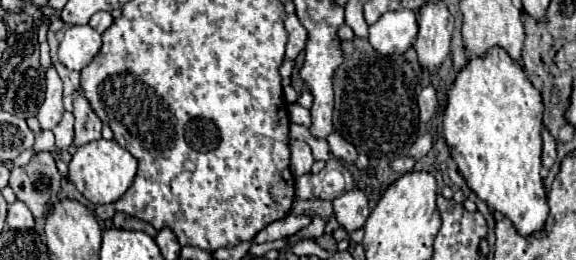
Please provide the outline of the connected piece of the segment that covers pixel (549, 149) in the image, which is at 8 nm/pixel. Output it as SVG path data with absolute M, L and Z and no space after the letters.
M543 128L543 168L549 170L555 162L555 138Z

